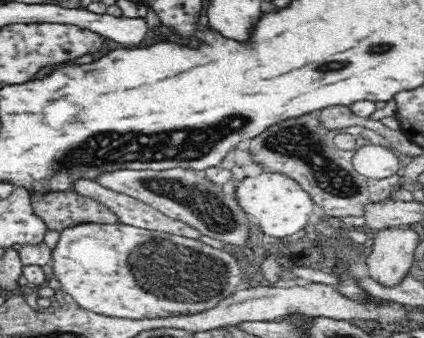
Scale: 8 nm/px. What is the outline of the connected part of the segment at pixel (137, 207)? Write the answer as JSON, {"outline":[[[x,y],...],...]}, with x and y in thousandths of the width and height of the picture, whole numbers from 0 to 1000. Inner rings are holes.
{"outline":[[[186,527],[167,536],[172,565],[248,604],[262,624],[283,642],[283,660],[304,663],[340,680],[389,686],[399,695],[436,698],[469,707],[476,695],[469,680],[453,675],[427,651],[394,642],[387,627],[368,621],[351,604],[307,586],[295,574],[271,571],[233,550],[210,530]]]}

